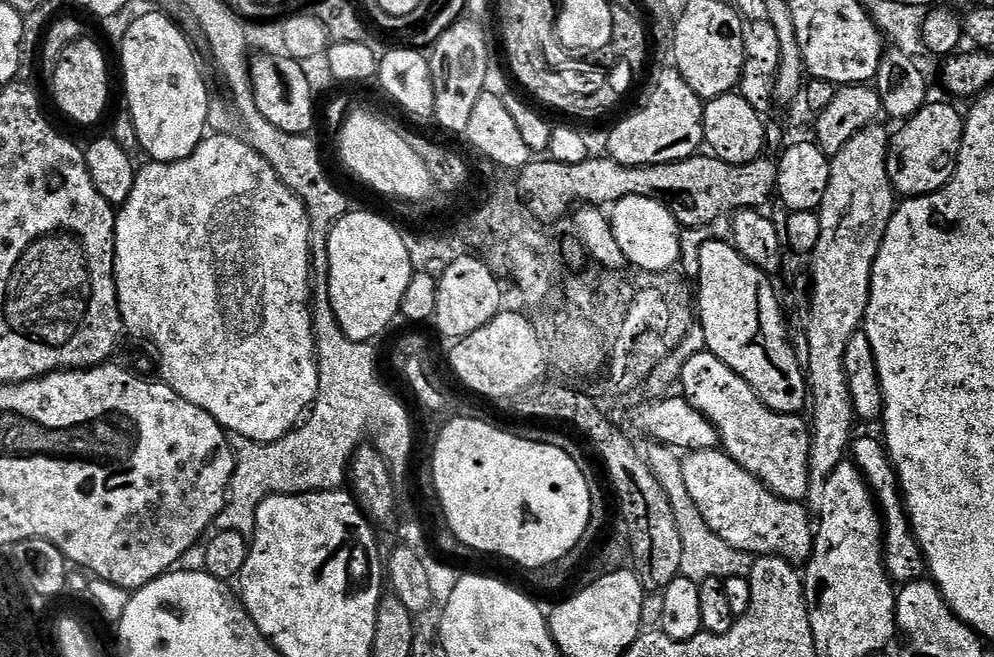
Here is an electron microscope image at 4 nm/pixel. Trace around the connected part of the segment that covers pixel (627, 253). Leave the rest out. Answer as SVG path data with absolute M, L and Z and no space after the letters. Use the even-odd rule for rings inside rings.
M624 196L616 201L614 211L617 216L613 215L610 220L612 233L629 265L637 264L645 268L648 274L667 272L677 267L682 228L663 199L654 196Z

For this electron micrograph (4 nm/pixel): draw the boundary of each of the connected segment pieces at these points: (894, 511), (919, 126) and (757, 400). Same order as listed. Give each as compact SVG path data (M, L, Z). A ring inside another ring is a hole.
M879 443L876 444L870 445L857 456L856 460L859 466L857 466L857 469L861 472L867 485L871 488L871 491L880 503L885 529L885 573L895 585L903 586L919 581L925 575L926 565L915 536L912 535L907 512L904 511L902 494L897 486L898 481L895 469L892 467L892 463L888 459L883 447Z
M925 103L919 112L911 117L908 126L897 136L896 141L891 141L888 149L888 177L892 183L893 193L900 196L932 196L943 193L947 188L952 175L956 172L958 154L964 137L963 115L959 116L954 109L946 104Z
M707 350L694 353L684 363L684 369L678 381L683 395L691 400L701 412L707 416L718 431L721 441L728 444L740 444L740 448L753 460L753 465L761 464L764 468L773 468L784 480L792 484L803 485L808 479L808 467L810 466L810 446L812 434L807 419L795 416L795 411L781 410L766 402L765 397L750 383L749 377L739 373L731 364Z

